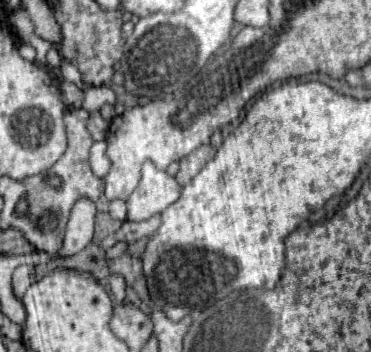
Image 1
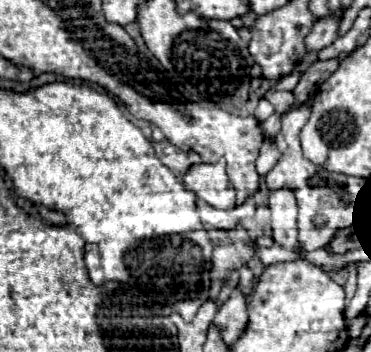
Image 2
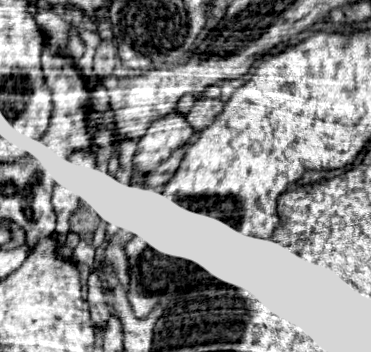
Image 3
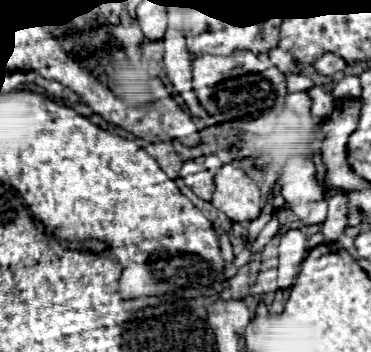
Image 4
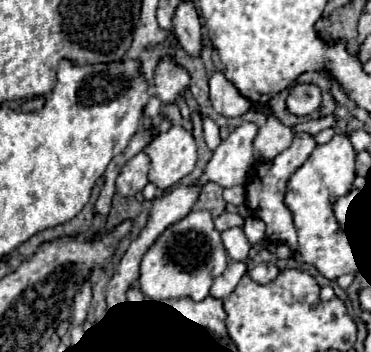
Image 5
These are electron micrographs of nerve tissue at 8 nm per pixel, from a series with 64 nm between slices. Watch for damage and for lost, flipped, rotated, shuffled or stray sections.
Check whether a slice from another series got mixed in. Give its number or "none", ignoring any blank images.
none

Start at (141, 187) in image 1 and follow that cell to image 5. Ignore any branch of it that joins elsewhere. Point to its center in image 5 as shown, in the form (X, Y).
(171, 153)

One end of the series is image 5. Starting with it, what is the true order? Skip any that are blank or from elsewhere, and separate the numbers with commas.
5, 4, 3, 2, 1

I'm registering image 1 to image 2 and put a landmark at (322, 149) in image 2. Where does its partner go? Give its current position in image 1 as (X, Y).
(46, 149)

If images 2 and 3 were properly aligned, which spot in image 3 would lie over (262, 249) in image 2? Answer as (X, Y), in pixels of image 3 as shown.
(77, 252)

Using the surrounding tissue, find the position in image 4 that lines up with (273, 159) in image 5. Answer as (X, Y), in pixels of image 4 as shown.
(341, 181)

